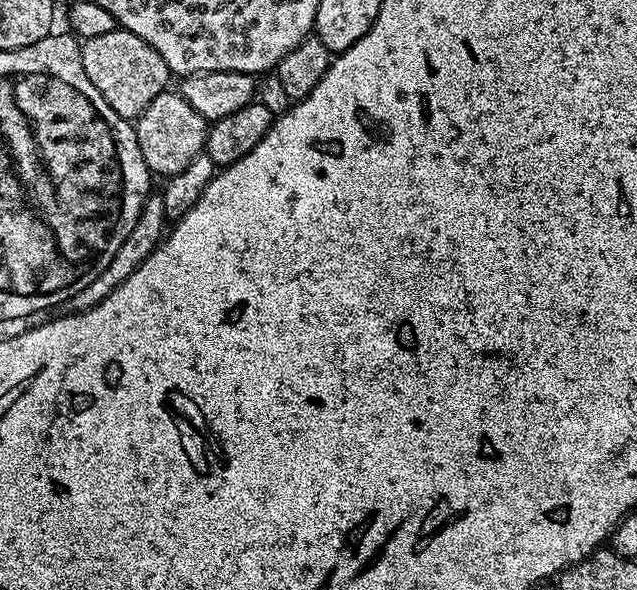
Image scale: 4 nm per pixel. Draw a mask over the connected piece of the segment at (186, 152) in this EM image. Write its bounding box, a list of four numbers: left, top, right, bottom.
[135,89,209,177]

